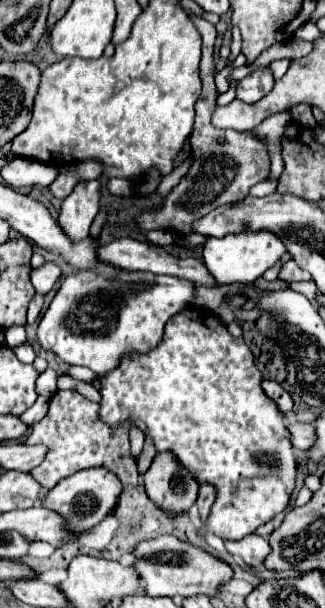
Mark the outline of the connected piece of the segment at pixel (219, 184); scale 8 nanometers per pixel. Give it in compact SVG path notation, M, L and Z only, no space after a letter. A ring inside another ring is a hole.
M194 18L194 24L198 28L198 32L202 34L202 64L200 64L200 78L202 78L202 94L196 102L196 124L192 130L192 154L194 154L194 164L190 166L188 174L180 180L178 186L174 186L168 196L164 198L162 206L158 210L144 210L140 214L136 214L136 224L140 230L170 230L174 234L192 234L192 224L194 220L206 216L208 212L212 212L218 206L224 204L234 204L240 202L248 196L248 190L266 180L270 174L270 160L268 160L268 152L266 146L256 140L252 134L240 136L238 132L226 132L226 130L216 130L210 122L212 112L214 112L214 104L216 104L216 86L214 86L214 60L212 60L212 52L214 52L214 40L216 40L216 28L214 24L202 20L202 18ZM218 138L224 138L226 144L220 146Z

